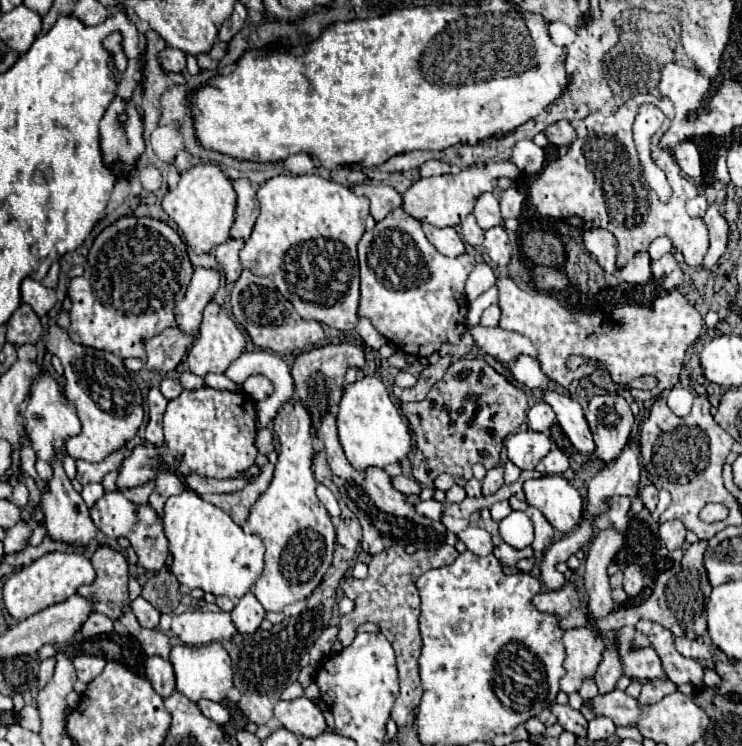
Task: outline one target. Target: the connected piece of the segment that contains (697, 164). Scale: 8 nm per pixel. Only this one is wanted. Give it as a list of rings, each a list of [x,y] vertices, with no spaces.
[[[685,141],[675,149],[675,161],[685,175],[693,179],[701,177],[701,155],[693,145],[693,141]]]

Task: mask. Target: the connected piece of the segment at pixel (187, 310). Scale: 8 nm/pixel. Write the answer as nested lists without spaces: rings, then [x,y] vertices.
[[[195,269],[193,279],[187,287],[185,299],[175,305],[177,327],[185,333],[197,333],[205,305],[213,299],[219,289],[221,273],[215,269]]]

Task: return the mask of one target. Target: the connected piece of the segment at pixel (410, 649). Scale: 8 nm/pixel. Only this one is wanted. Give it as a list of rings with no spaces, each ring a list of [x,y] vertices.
[[[393,545],[379,555],[373,555],[369,561],[369,575],[367,579],[355,579],[347,577],[341,585],[345,597],[349,597],[355,603],[355,609],[349,615],[343,615],[339,621],[339,635],[343,647],[351,645],[351,641],[357,635],[357,627],[363,623],[375,623],[379,631],[389,639],[389,643],[395,649],[397,655],[397,669],[399,669],[399,685],[401,693],[395,701],[395,707],[391,711],[391,719],[397,725],[413,725],[415,715],[419,711],[421,703],[421,681],[419,681],[419,653],[421,653],[421,633],[419,633],[419,593],[415,589],[417,577],[421,577],[429,569],[439,569],[445,565],[451,565],[457,559],[455,547],[441,547],[435,551],[417,551],[413,555],[405,553],[405,547]]]

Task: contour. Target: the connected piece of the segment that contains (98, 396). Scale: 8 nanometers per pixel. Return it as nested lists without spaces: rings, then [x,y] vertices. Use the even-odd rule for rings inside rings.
[[[59,325],[49,329],[47,349],[57,355],[65,369],[65,395],[75,403],[77,415],[81,419],[81,435],[67,439],[65,451],[69,457],[83,461],[103,461],[107,455],[119,451],[129,439],[139,431],[145,411],[139,385],[133,381],[129,371],[123,365],[121,357],[115,357],[107,351],[97,351],[91,347],[77,345],[69,339],[67,331]]]

